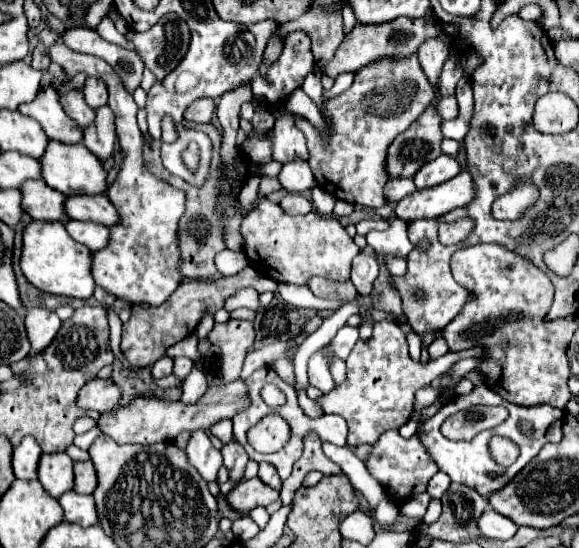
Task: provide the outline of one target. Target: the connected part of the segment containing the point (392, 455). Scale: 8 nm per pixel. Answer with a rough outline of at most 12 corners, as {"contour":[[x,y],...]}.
{"contour":[[385,431],[367,469],[397,505],[439,471],[415,433]]}

